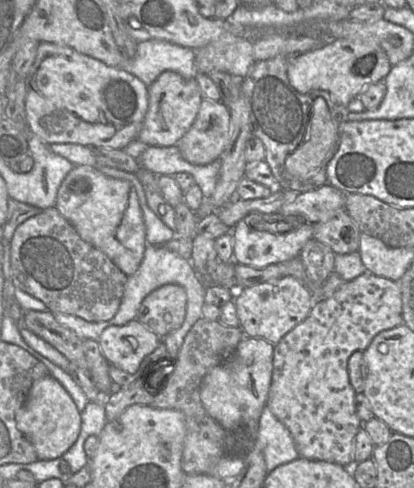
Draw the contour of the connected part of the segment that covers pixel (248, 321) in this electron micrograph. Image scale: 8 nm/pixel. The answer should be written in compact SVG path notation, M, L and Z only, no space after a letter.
M282 276L251 287L238 289L233 299L239 319L239 327L245 336L262 338L276 345L282 337L309 315L314 296L306 286L293 276Z

